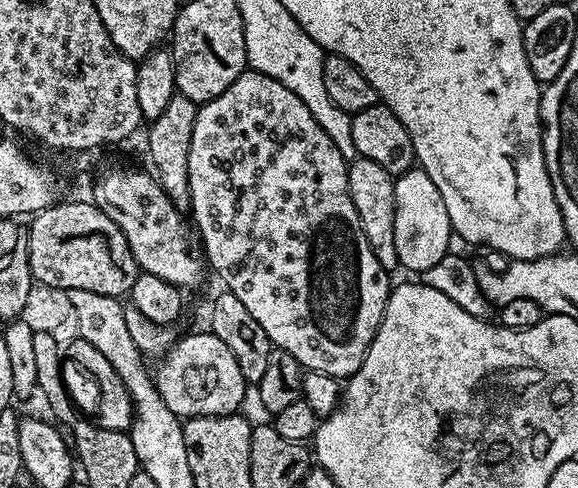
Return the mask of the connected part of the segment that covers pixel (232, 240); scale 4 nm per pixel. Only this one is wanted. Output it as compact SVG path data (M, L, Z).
M249 69L236 77L236 81L232 81L232 85L228 85L228 89L220 93L220 97L199 106L196 125L192 129L192 149L188 149L189 210L194 211L193 226L209 270L211 267L222 278L222 283L226 286L223 288L234 295L236 301L240 301L244 309L248 309L248 313L252 313L252 321L256 321L256 325L264 329L277 350L292 353L292 357L296 357L298 364L306 371L319 371L339 381L349 379L356 373L356 369L360 369L362 358L368 353L368 345L372 345L372 337L376 337L392 290L392 282L386 276L389 275L387 268L376 261L376 253L372 253L372 245L368 245L368 237L364 237L356 205L352 205L352 197L348 193L347 166L348 160L340 153L340 149L336 149L336 145L332 145L332 137L328 137L328 133L320 129L316 117L308 113L308 105L304 105L304 101L300 101L300 97L296 97L292 89L280 85L280 81L264 73Z

